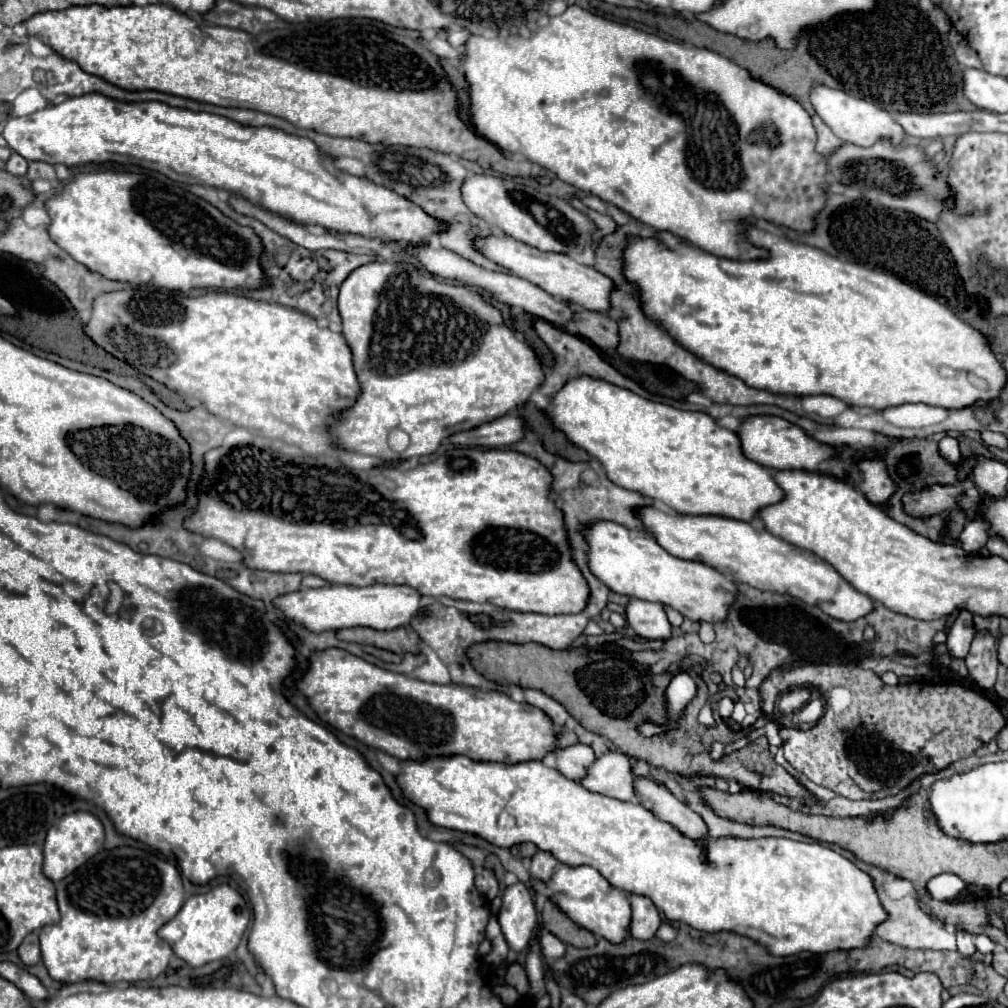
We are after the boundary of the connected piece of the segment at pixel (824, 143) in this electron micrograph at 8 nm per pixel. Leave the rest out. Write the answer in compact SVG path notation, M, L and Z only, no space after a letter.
M812 116L814 120L814 128L818 132L818 144L816 144L816 152L830 156L834 154L834 150L840 148L840 144L844 144L840 138L836 138L836 134L832 134L832 130L828 130L828 126L824 126L820 116Z

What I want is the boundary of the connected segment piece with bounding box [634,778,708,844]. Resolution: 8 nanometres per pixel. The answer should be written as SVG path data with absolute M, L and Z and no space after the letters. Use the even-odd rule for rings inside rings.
M636 778L634 788L636 788L638 802L646 810L650 810L656 818L670 822L686 838L692 838L698 844L706 844L708 826L688 804L680 802L666 788L658 786L656 782L646 780L646 778Z

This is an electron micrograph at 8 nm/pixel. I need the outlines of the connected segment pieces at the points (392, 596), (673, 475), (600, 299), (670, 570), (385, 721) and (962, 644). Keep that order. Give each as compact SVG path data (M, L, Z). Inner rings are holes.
M372 584L364 588L356 586L326 586L326 588L302 588L300 592L284 594L274 600L274 604L294 622L306 626L312 632L326 632L326 630L342 630L342 628L354 628L354 626L368 626L374 630L396 630L396 628L406 628L412 618L424 612L422 604L422 594L418 590L412 590L410 586L386 586L386 584Z
M582 376L570 380L552 398L548 414L554 426L566 432L570 442L602 462L608 478L614 484L660 500L672 506L678 514L724 514L724 518L744 518L744 522L754 522L760 506L772 506L772 502L780 502L780 498L784 498L784 490L772 482L772 472L744 458L738 434L722 428L704 412L676 410L666 404L650 402L604 380Z
M496 234L478 240L478 250L482 250L492 262L508 268L512 274L528 282L534 282L554 298L560 298L564 302L576 302L576 306L584 306L584 310L600 310L604 314L608 312L608 306L612 306L610 294L614 290L614 282L608 276L594 270L592 266L584 266L566 254L542 252L510 236L496 236Z
M596 522L588 528L586 538L590 544L590 570L612 592L672 606L694 622L720 622L720 618L728 614L728 602L732 602L732 594L736 594L736 582L712 570L712 566L676 558L652 536L628 530L616 522Z
M338 648L310 658L310 668L298 688L326 724L398 760L468 756L476 762L516 764L542 760L558 746L558 732L540 708L518 704L500 692L428 684L378 668Z
M962 610L958 614L954 626L948 632L948 640L946 640L948 654L952 658L966 658L974 634L976 632L974 632L974 624L972 624L972 614L966 612L966 610Z

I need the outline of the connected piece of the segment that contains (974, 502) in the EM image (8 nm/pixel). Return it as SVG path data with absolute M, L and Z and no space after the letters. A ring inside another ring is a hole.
M972 480L958 482L956 486L934 486L930 490L904 496L904 510L912 516L932 516L944 508L962 506L966 510L976 510L980 498L984 498Z

